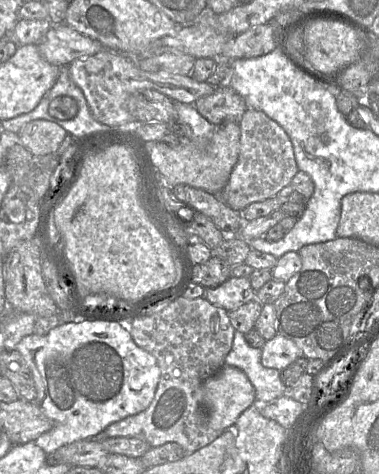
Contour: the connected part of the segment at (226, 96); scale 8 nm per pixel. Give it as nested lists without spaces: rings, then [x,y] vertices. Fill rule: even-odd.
[[[230,86],[216,87],[211,95],[199,98],[193,105],[214,126],[239,123],[248,109],[244,99]]]

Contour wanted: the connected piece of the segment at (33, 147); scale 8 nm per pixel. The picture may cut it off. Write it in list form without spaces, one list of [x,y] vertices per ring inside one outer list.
[[[36,119],[26,123],[20,132],[19,143],[35,155],[47,155],[60,147],[68,132],[58,124]]]

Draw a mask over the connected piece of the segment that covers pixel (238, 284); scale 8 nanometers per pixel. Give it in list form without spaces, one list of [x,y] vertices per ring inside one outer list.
[[[230,276],[216,288],[206,288],[204,298],[211,304],[233,311],[241,305],[250,302],[256,297],[250,279],[247,277]]]

